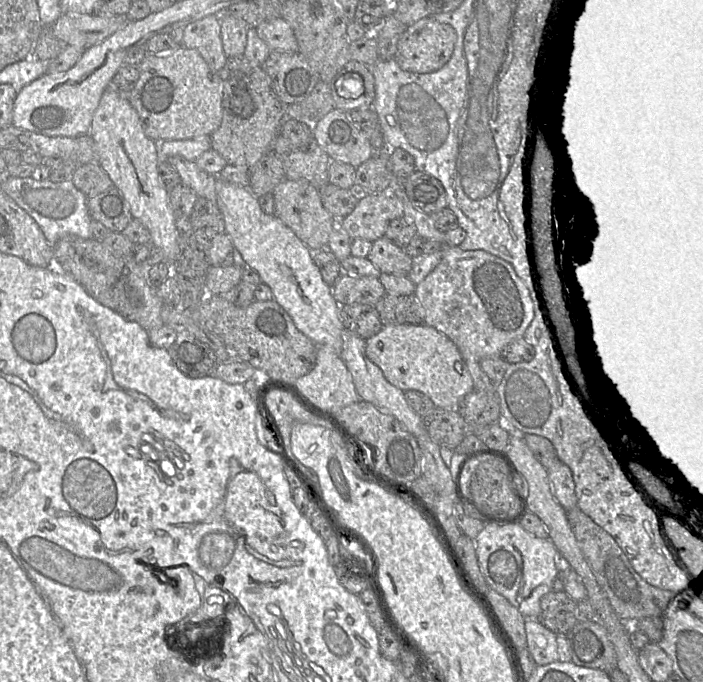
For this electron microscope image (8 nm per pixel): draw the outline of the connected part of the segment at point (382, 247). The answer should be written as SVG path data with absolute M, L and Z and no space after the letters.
M386 237L372 242L367 259L385 274L407 276L412 267L412 257Z

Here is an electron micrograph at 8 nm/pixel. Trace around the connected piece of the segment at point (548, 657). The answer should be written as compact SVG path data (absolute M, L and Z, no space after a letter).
M526 619L527 649L538 666L559 661L557 635L537 619Z

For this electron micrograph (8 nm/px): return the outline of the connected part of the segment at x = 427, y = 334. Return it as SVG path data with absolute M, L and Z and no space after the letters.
M426 324L384 325L377 334L365 340L365 352L389 383L404 392L414 390L423 393L436 408L455 410L459 402L474 390L466 362L457 346L446 335Z

